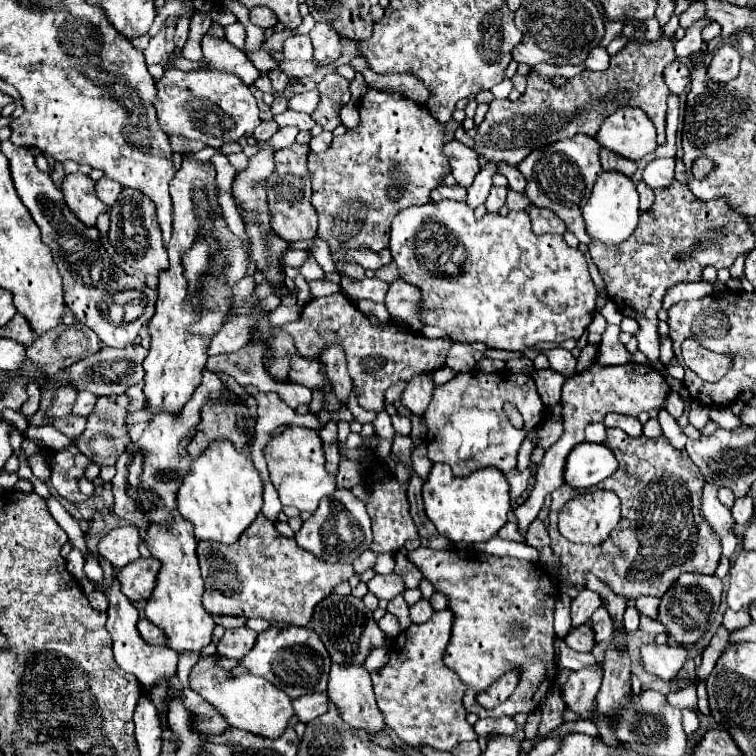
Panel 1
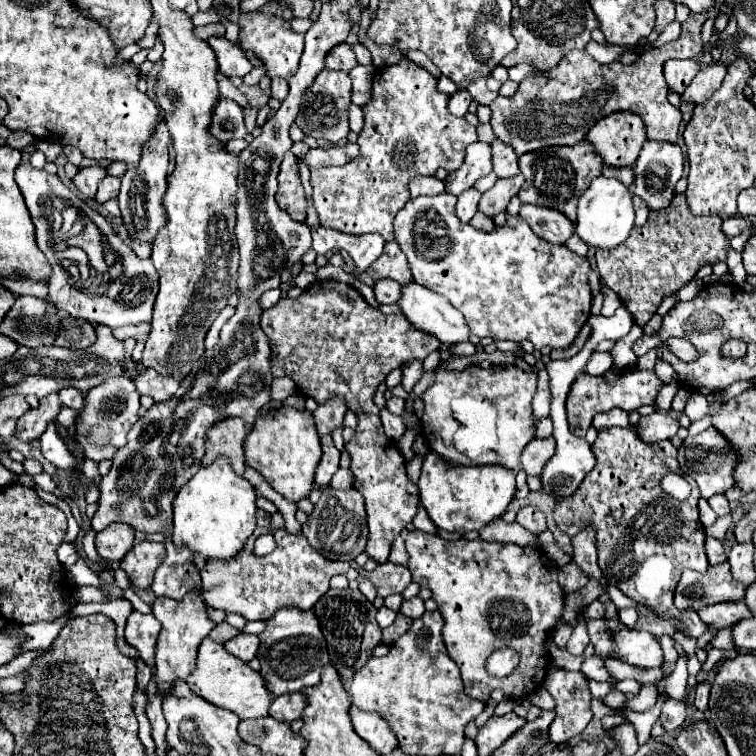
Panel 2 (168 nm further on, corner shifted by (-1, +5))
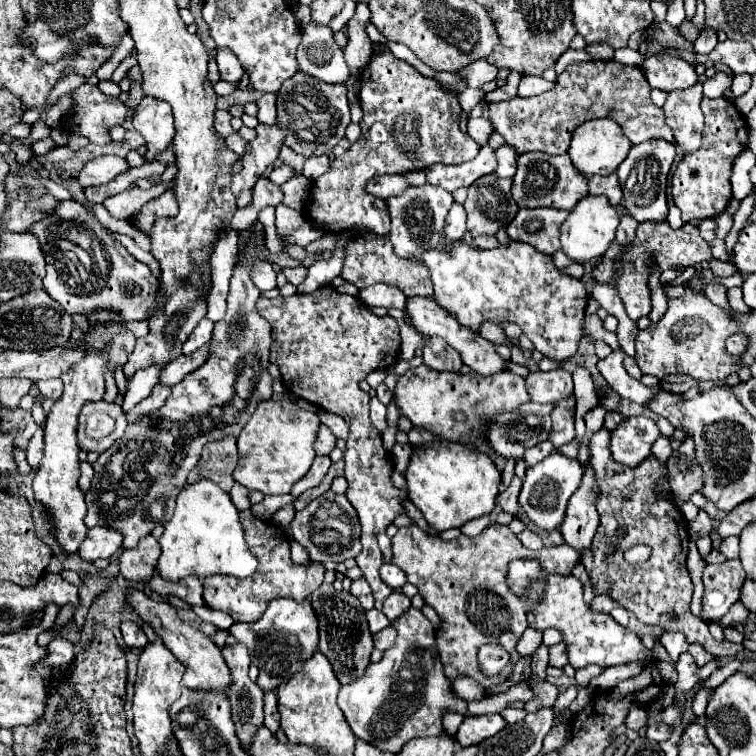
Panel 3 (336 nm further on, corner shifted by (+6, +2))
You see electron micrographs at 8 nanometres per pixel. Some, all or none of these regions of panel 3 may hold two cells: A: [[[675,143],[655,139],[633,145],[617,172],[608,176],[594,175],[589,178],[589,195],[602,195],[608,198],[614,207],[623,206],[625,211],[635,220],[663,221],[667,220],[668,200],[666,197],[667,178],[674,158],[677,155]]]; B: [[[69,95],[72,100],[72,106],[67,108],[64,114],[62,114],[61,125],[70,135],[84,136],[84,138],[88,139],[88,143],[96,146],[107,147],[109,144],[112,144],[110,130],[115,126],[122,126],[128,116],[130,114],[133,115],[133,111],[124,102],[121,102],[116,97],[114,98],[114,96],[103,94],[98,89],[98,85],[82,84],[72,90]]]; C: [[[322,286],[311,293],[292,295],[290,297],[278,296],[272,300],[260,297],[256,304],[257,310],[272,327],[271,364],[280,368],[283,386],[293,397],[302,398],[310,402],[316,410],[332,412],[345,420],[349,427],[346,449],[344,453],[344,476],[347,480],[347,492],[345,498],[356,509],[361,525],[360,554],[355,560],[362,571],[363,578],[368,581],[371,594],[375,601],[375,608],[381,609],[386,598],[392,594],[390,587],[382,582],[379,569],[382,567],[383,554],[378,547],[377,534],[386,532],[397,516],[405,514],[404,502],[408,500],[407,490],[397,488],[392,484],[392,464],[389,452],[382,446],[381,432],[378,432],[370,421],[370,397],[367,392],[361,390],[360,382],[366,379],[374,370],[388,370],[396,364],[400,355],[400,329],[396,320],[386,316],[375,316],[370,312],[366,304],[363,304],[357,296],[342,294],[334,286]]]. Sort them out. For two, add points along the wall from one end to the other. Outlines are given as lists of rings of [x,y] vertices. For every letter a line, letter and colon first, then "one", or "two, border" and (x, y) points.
A: two, border (615, 173), (622, 192), (622, 205)
B: one
C: one

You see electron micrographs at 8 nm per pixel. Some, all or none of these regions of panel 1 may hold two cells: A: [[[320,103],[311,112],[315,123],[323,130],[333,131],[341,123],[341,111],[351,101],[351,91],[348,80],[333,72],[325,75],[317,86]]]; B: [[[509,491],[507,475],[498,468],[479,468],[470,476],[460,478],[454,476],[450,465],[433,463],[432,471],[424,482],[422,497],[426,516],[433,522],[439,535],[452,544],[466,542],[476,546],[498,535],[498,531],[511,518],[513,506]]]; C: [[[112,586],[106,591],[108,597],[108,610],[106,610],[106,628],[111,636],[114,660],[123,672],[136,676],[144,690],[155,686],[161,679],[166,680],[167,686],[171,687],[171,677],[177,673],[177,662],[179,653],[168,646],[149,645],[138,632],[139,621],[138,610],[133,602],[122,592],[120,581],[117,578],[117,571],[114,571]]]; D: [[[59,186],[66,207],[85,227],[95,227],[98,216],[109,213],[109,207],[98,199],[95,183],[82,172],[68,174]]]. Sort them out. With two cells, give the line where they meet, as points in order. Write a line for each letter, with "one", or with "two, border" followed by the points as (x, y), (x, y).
A: one
B: one
C: one
D: one

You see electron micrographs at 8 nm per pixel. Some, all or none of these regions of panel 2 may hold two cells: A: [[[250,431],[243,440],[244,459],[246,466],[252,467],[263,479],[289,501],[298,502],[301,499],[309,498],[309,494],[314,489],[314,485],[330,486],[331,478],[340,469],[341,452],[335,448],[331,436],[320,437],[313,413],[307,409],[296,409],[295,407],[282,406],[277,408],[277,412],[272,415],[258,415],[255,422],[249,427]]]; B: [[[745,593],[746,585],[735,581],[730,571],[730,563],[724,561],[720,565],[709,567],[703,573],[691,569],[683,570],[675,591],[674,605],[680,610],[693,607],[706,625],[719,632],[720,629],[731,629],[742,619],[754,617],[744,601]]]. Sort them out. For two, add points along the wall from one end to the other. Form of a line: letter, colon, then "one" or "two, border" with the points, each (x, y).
A: two, border (320, 437), (321, 455), (313, 475), (314, 484)
B: two, border (743, 600), (715, 602), (712, 605), (701, 606), (697, 610)

